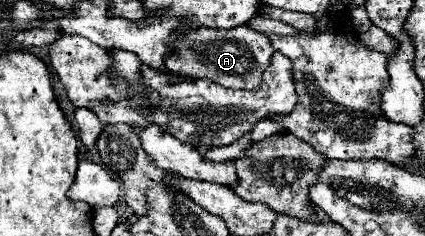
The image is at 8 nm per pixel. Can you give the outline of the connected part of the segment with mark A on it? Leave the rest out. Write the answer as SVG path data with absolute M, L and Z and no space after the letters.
M238 26L238 28L228 28L228 30L196 30L196 34L184 34L180 38L180 56L176 54L174 58L168 58L168 68L176 70L178 74L188 74L188 78L210 78L216 84L222 84L226 88L258 88L262 84L262 74L270 66L270 56L272 56L272 42L266 34L252 30L250 26Z

